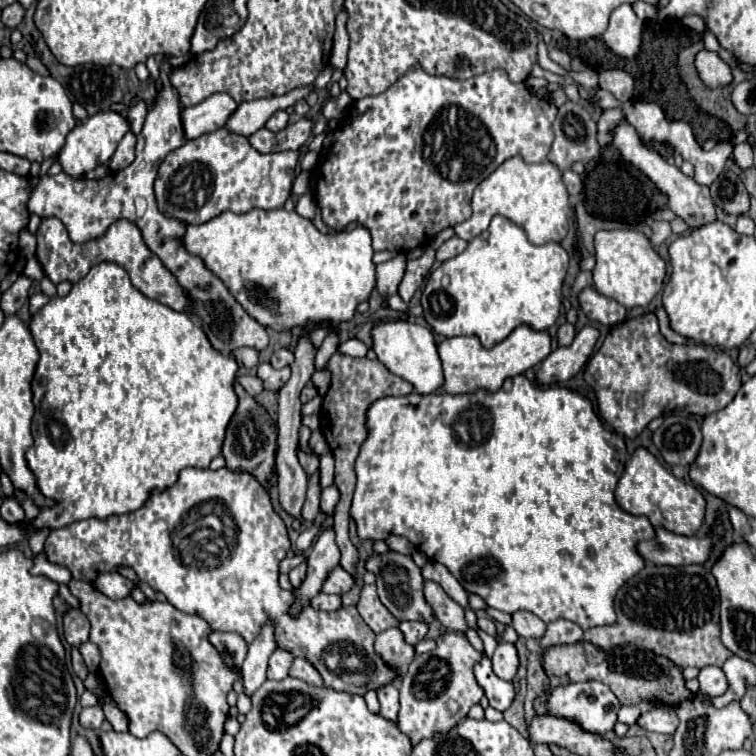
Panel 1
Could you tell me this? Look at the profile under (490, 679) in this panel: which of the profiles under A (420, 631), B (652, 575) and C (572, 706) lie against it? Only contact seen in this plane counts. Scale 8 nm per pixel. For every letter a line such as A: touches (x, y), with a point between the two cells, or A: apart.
A: apart
B: apart
C: apart

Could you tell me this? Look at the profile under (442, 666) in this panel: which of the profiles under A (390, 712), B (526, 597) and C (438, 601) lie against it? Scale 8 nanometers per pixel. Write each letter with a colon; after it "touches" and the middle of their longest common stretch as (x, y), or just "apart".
A: touches (399, 703)
B: apart
C: touches (457, 631)

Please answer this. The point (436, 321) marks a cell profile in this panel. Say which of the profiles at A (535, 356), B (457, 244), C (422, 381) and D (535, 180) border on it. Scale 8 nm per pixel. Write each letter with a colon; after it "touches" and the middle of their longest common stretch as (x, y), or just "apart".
A: touches (502, 339)
B: touches (456, 255)
C: touches (428, 326)
D: touches (518, 226)

